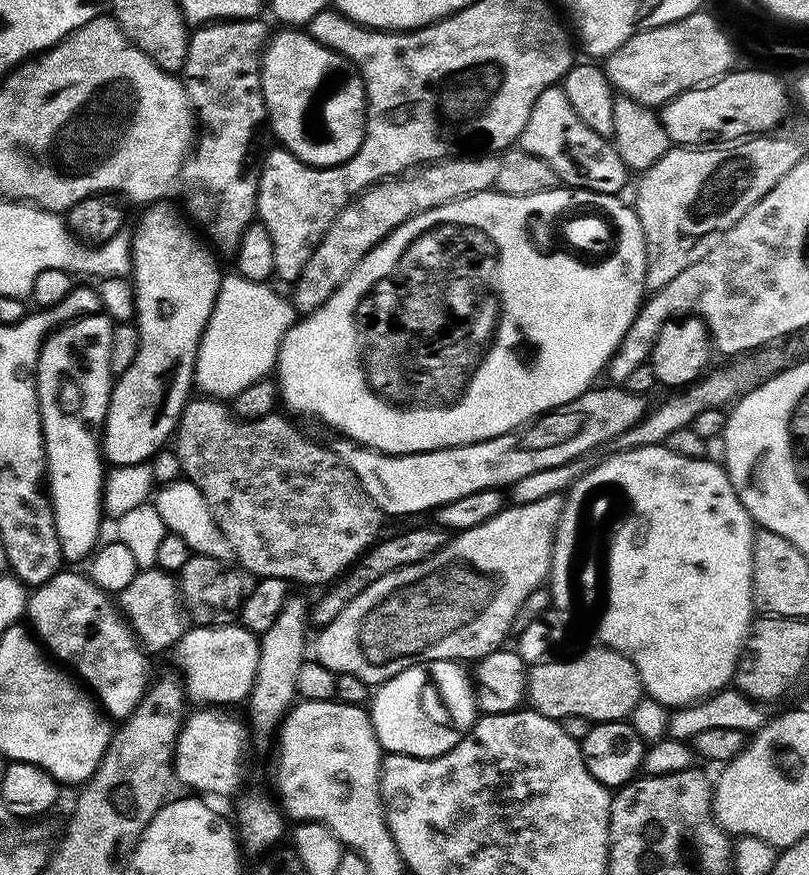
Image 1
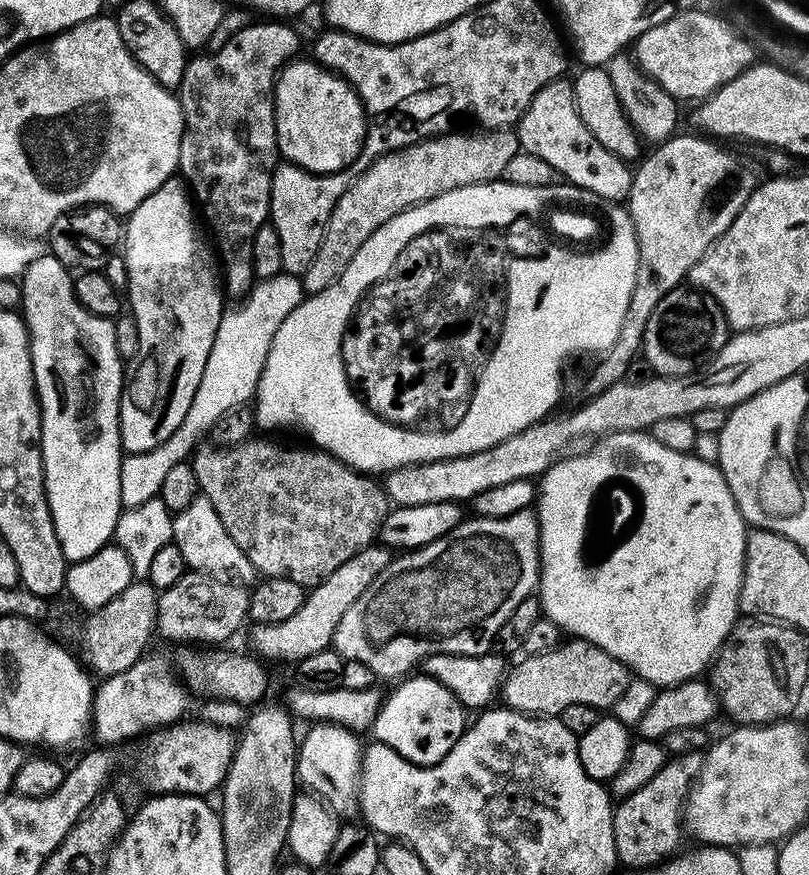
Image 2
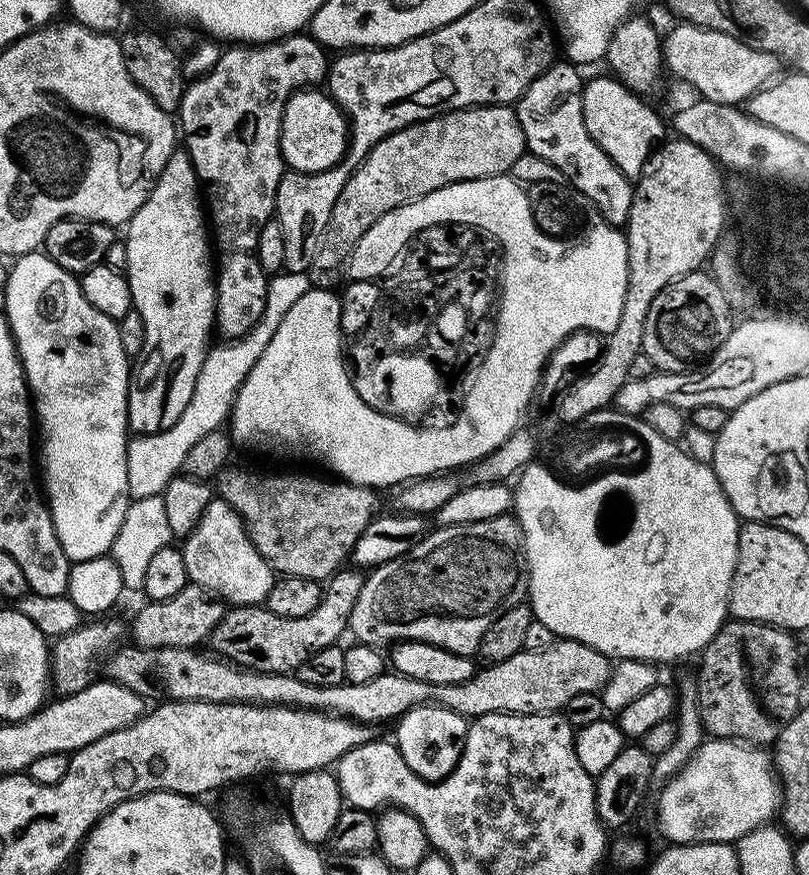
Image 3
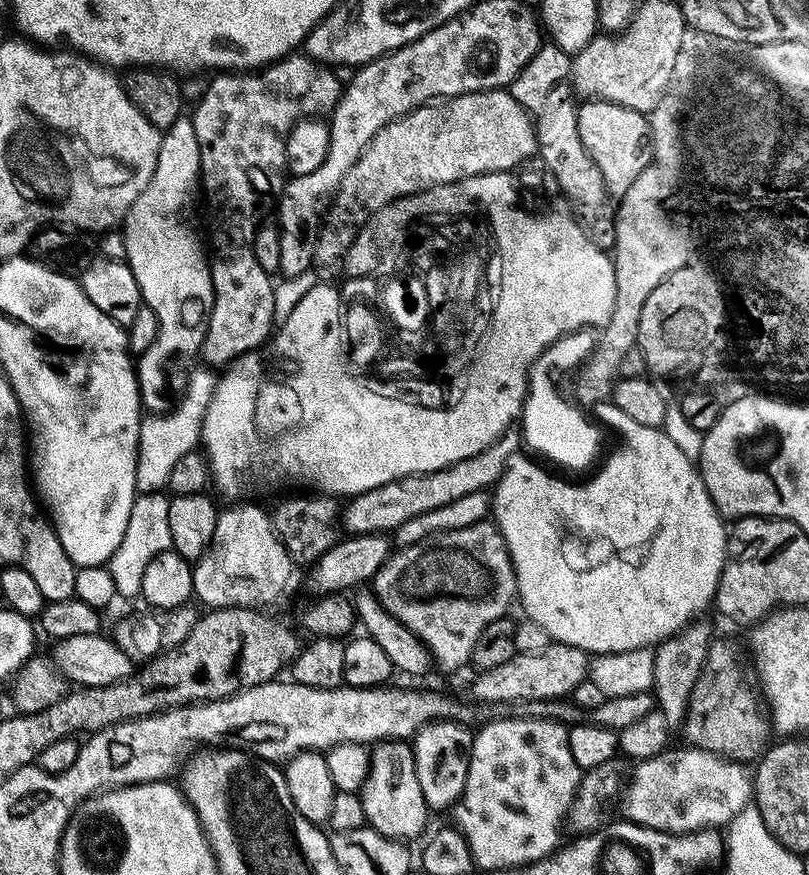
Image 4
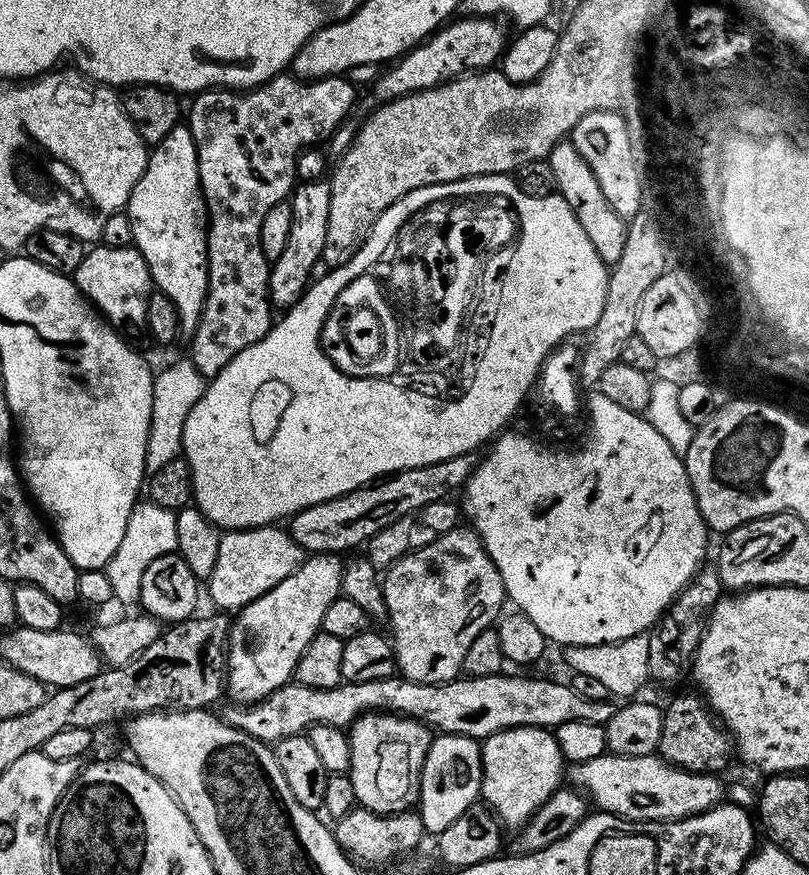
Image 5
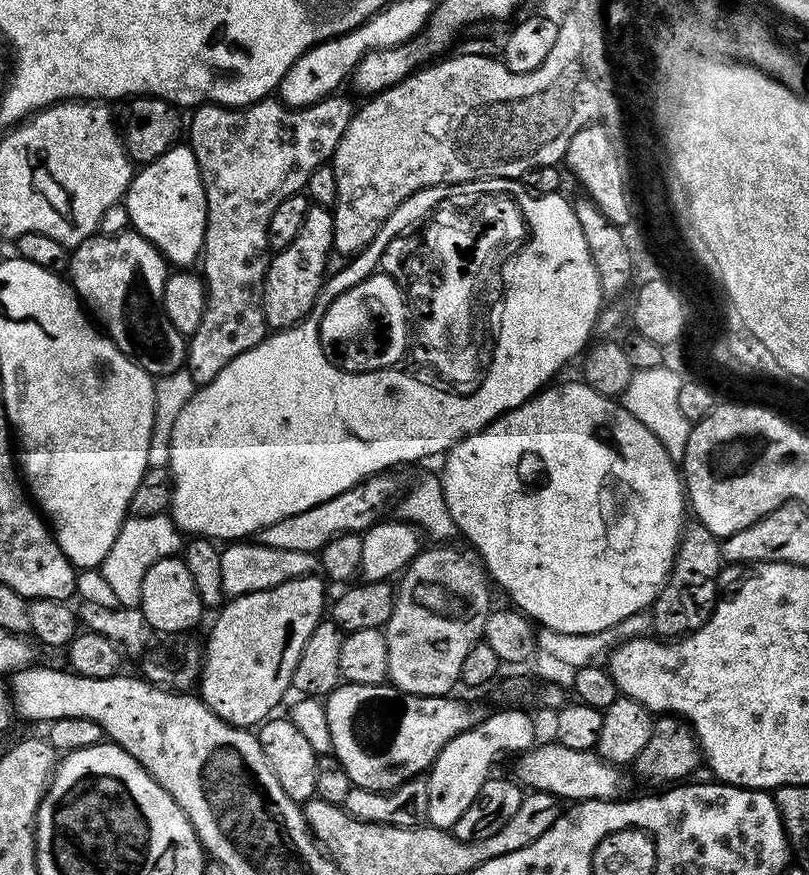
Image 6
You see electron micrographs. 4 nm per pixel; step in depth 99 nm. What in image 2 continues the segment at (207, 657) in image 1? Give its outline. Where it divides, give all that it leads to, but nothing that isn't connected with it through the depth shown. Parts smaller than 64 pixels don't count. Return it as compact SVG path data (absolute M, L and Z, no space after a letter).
M145 654L140 657L138 662L134 662L134 666L130 666L130 670L122 670L122 674L105 676L99 681L92 697L90 732L93 737L96 735L104 743L101 745L120 744L123 740L134 739L139 732L145 731L144 733L147 733L157 726L167 726L185 719L186 713L184 711L187 710L188 699L190 699L185 685L177 679L174 672L172 674L171 670L168 669L167 662L162 657L152 655Z

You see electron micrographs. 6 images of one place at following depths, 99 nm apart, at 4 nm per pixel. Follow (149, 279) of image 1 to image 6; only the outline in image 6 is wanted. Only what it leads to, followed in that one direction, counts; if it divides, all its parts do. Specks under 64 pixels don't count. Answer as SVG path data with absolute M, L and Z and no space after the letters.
M177 142L166 154L143 165L133 175L123 204L132 219L131 227L161 252L169 265L184 270L201 259L208 211L204 183L198 170L194 150L184 142Z

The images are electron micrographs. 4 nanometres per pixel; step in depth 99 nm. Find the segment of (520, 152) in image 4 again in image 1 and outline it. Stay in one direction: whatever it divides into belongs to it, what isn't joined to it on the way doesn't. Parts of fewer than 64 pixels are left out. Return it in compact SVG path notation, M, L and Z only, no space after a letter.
M491 155L449 158L417 167L403 176L382 180L355 196L338 214L338 218L330 222L330 230L326 230L314 254L310 254L306 266L302 266L302 274L291 285L290 299L297 313L307 314L322 307L334 294L334 290L346 282L360 259L374 246L378 246L378 242L385 240L394 229L402 226L402 222L446 202L495 189L497 178L498 159Z

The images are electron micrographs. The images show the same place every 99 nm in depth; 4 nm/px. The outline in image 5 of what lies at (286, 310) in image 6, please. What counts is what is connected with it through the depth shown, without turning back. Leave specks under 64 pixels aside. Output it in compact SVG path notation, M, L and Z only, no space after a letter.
M321 178L297 183L290 203L290 238L286 242L286 250L282 250L282 258L271 261L268 270L268 298L280 310L287 310L293 304L299 304L310 283L310 270L314 270L314 262L318 262L324 255L326 226L330 219L329 181Z

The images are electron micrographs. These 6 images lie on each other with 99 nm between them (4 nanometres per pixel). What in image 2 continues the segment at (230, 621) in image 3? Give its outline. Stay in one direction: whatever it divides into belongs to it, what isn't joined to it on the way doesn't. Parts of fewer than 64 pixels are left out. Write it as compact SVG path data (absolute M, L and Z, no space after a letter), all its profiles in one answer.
M373 542L368 547L358 550L358 554L353 554L351 558L346 558L330 578L326 578L322 583L307 589L306 598L302 606L298 606L298 611L291 618L286 618L286 622L270 622L269 624L252 624L252 644L255 655L268 660L292 660L298 662L302 658L310 658L310 654L318 654L318 650L326 650L332 647L332 639L338 630L338 622L342 622L346 610L366 594L366 589L386 566L394 558L393 549L386 545Z

